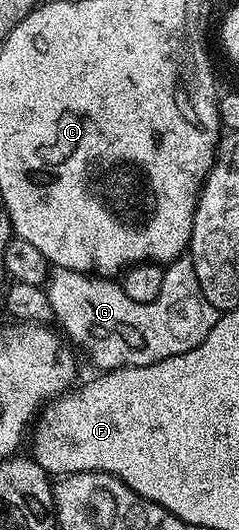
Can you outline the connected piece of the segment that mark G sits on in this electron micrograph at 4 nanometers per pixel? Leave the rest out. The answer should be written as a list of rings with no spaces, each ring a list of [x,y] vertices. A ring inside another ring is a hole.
[[[182,256],[164,267],[162,290],[153,303],[136,303],[118,283],[116,286],[113,282],[116,281],[109,276],[94,276],[89,272],[60,268],[52,271],[47,282],[49,303],[56,325],[70,343],[78,342],[85,349],[86,356],[101,372],[120,370],[123,366],[146,366],[152,362],[162,362],[176,354],[186,354],[205,339],[219,317],[218,310],[203,296],[199,288],[199,276],[195,276],[193,260],[188,256]]]

